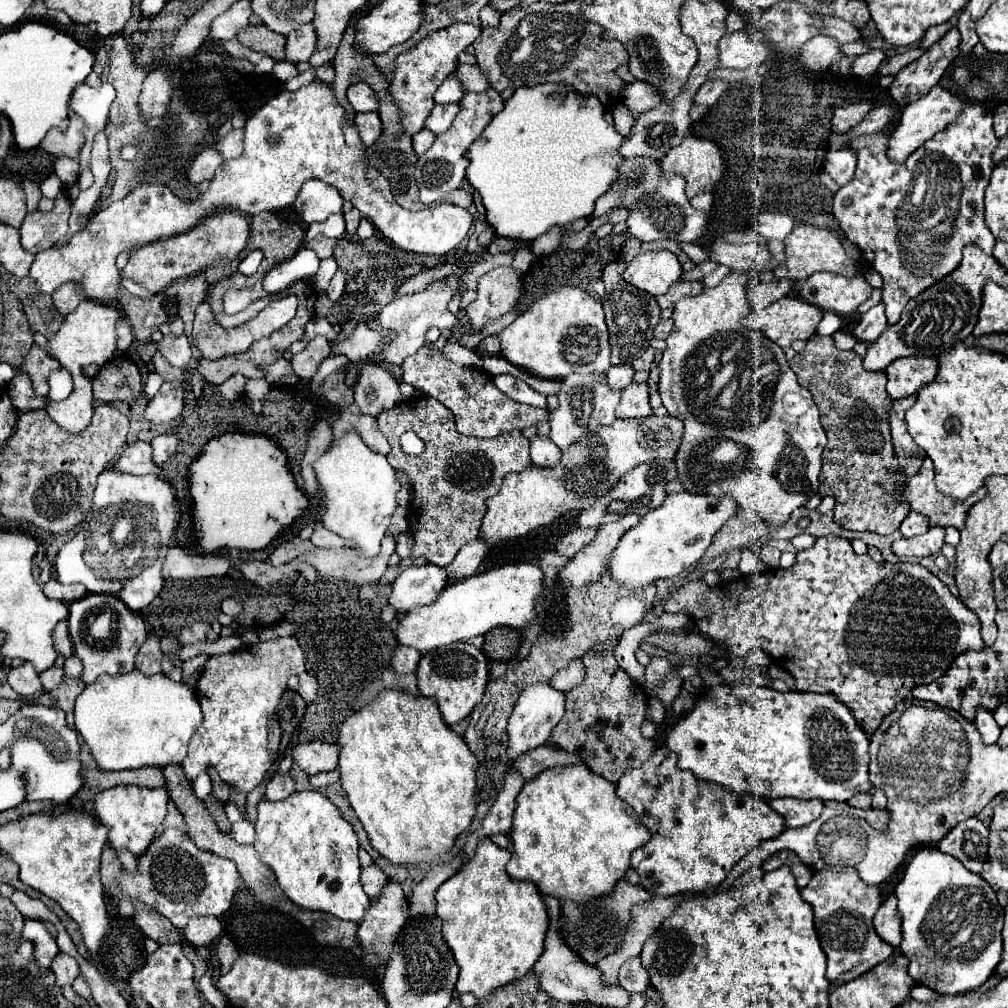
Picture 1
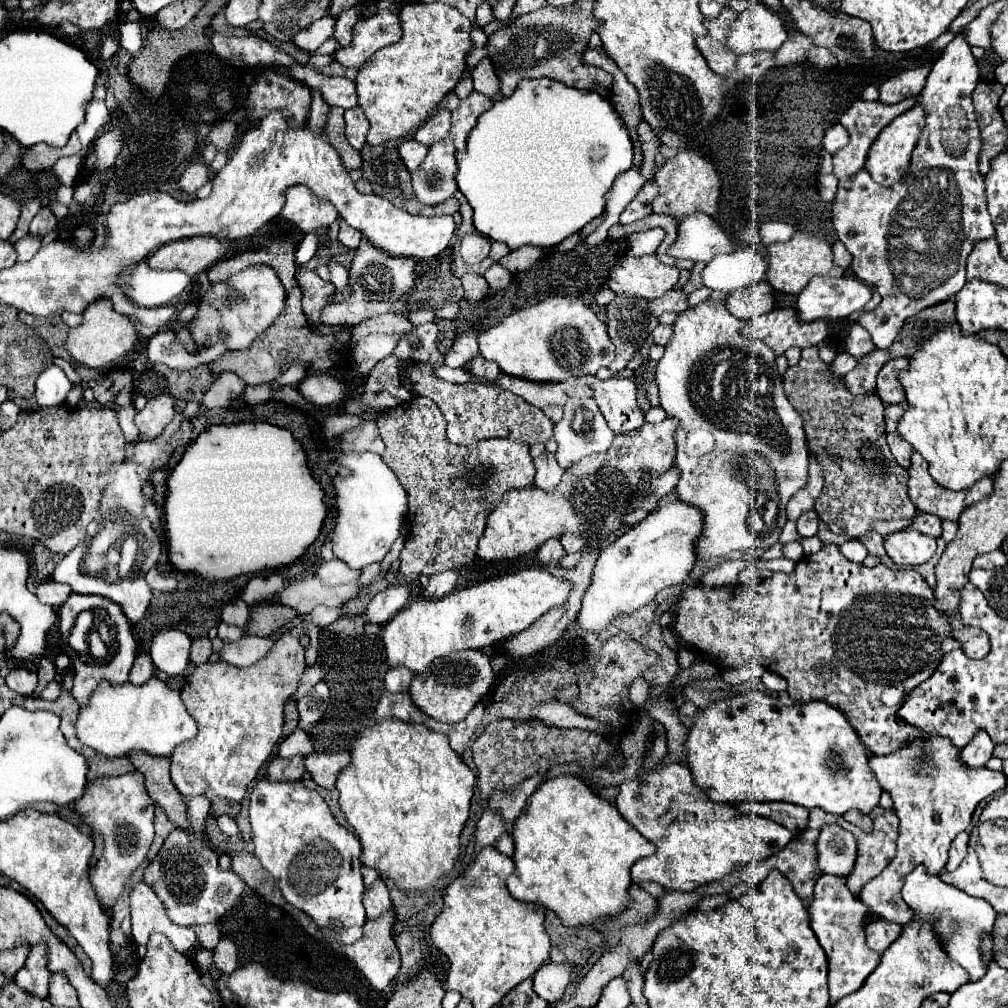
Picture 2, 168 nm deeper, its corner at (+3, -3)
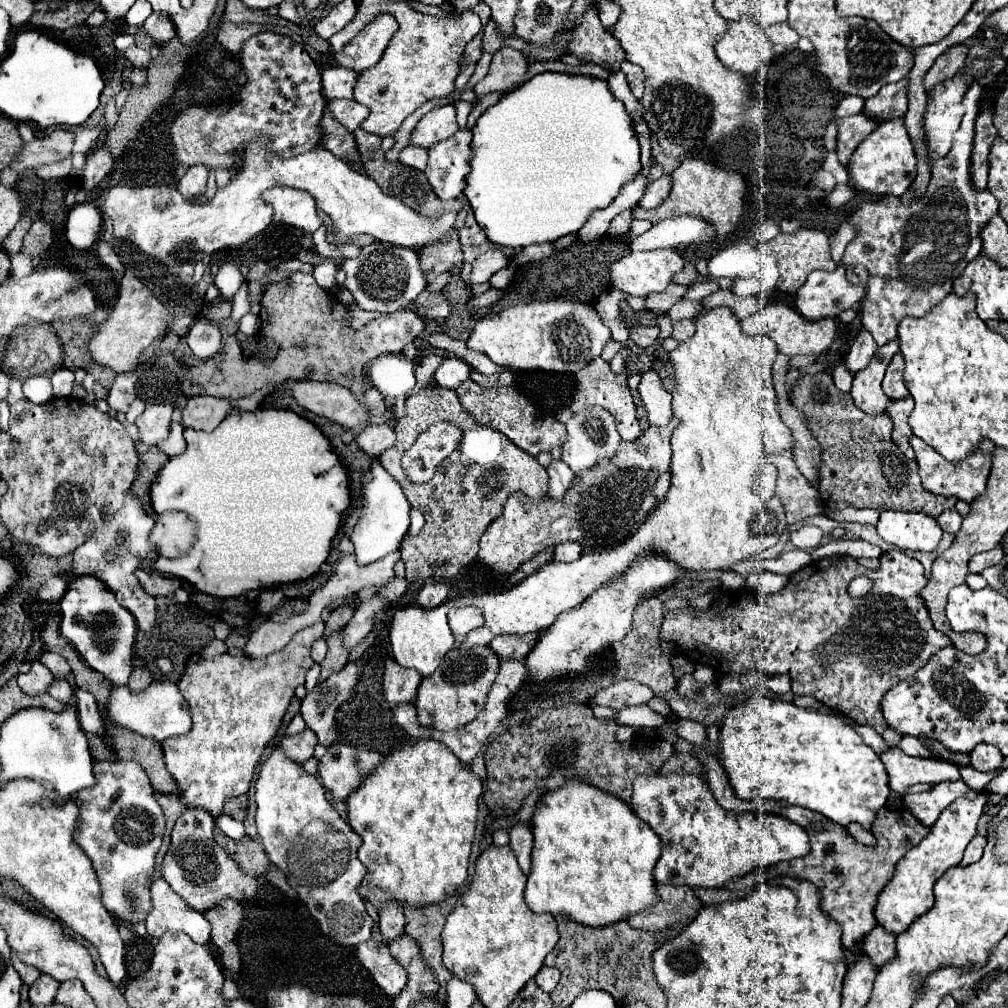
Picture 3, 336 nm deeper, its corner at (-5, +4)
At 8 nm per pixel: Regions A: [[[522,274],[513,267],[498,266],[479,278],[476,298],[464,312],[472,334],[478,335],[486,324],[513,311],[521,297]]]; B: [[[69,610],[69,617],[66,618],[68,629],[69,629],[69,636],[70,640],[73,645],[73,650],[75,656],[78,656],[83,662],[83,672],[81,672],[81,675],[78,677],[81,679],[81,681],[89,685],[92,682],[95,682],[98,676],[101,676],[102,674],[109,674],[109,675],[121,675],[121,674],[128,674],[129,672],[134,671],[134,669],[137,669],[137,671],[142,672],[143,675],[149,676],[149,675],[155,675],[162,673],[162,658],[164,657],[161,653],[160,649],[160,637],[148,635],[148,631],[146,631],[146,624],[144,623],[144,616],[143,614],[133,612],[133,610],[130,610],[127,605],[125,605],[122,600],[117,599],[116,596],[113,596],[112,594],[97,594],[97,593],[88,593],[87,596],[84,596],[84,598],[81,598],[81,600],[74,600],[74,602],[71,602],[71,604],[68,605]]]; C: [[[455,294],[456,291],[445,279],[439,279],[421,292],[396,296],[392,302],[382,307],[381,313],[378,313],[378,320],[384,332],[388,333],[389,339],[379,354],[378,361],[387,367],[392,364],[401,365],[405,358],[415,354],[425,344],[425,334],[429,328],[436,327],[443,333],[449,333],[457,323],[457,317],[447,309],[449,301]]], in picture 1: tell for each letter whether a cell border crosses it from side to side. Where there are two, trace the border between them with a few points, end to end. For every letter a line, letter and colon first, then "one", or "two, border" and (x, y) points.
A: one
B: two, border (147, 634), (135, 654), (135, 668)
C: one

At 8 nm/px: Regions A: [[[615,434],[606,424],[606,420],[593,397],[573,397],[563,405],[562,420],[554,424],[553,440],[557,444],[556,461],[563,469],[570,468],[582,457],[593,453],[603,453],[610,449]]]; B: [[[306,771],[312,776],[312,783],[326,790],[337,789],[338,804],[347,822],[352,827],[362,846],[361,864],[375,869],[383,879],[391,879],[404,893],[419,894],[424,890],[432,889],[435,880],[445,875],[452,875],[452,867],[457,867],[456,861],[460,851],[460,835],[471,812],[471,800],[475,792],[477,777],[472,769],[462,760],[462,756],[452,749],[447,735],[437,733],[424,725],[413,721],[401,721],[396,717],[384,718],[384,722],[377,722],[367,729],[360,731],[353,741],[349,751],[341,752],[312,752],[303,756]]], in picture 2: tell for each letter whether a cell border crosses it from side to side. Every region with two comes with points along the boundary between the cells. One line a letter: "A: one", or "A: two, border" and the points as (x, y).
A: one
B: two, border (349, 751), (350, 761), (336, 776), (335, 787)

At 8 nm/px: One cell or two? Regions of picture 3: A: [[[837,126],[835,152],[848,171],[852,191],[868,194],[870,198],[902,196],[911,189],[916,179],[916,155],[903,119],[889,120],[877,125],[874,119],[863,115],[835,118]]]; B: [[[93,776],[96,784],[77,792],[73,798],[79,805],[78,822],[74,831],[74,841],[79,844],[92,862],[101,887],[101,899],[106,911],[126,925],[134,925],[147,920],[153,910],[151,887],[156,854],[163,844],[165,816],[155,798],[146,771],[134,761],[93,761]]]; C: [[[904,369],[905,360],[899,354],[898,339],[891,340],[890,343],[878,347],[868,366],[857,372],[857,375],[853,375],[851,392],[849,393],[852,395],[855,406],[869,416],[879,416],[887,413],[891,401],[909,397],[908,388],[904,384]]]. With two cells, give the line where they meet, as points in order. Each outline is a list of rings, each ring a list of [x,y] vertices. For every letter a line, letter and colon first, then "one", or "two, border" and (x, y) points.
A: two, border (877, 125), (853, 150), (845, 165)
B: one
C: two, border (898, 353), (891, 358), (880, 384), (881, 390), (891, 400)

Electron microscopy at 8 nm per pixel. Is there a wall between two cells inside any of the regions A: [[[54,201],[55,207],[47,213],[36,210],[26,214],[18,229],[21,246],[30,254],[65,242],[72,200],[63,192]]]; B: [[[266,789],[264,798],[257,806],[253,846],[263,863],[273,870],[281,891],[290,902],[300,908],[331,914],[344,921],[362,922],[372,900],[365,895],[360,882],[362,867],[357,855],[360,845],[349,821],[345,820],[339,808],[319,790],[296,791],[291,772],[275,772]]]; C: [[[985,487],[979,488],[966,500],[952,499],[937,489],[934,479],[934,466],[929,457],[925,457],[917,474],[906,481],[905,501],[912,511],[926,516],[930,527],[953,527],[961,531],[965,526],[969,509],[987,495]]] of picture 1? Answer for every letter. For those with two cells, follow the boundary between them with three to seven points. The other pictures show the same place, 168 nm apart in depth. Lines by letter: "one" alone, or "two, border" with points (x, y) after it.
A: one
B: two, border (296, 791), (293, 791), (284, 799), (269, 800), (264, 798)
C: one

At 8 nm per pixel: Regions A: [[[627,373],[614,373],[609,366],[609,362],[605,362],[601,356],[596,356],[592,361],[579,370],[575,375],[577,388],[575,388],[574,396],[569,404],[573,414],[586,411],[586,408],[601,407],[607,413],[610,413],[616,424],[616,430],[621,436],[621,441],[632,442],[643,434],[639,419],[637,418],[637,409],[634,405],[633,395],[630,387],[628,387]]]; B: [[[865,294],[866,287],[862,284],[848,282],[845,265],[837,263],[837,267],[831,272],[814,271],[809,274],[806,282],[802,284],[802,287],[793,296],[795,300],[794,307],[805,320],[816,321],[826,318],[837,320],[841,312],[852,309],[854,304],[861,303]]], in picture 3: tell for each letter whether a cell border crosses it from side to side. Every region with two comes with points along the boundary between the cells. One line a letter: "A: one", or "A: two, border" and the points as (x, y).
A: one
B: one

